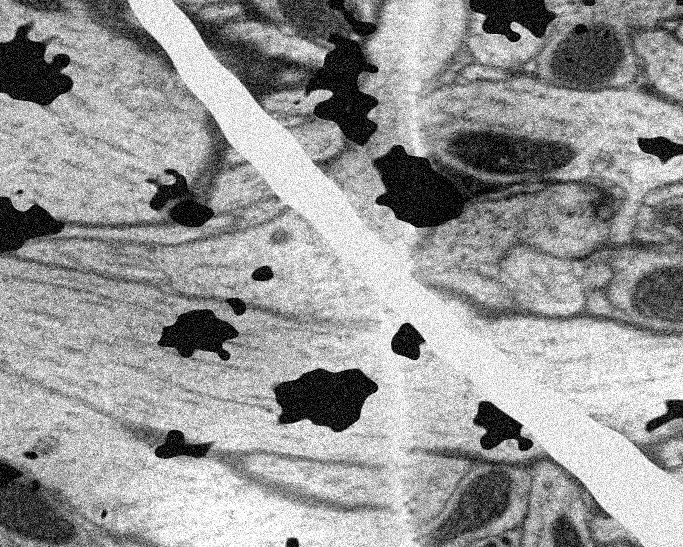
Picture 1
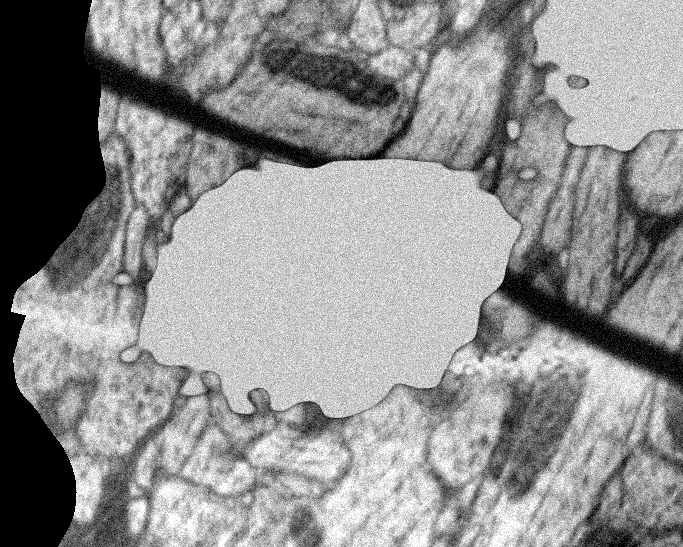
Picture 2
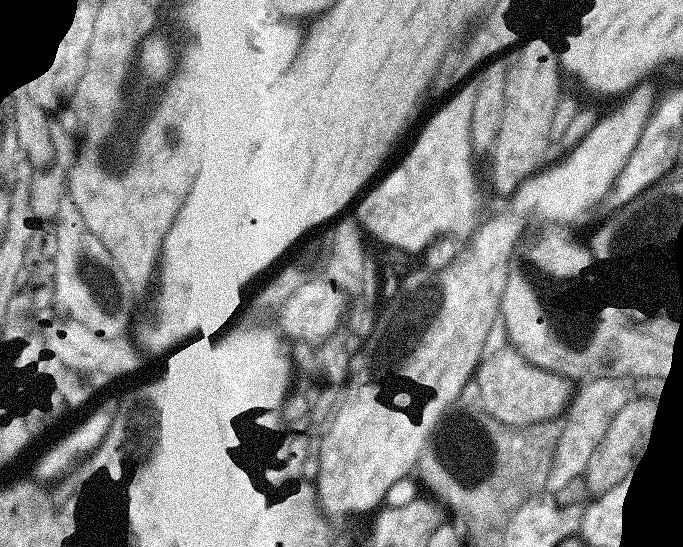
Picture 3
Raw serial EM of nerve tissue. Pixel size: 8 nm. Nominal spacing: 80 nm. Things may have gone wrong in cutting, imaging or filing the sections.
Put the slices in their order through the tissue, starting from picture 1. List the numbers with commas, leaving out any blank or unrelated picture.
1, 3, 2

